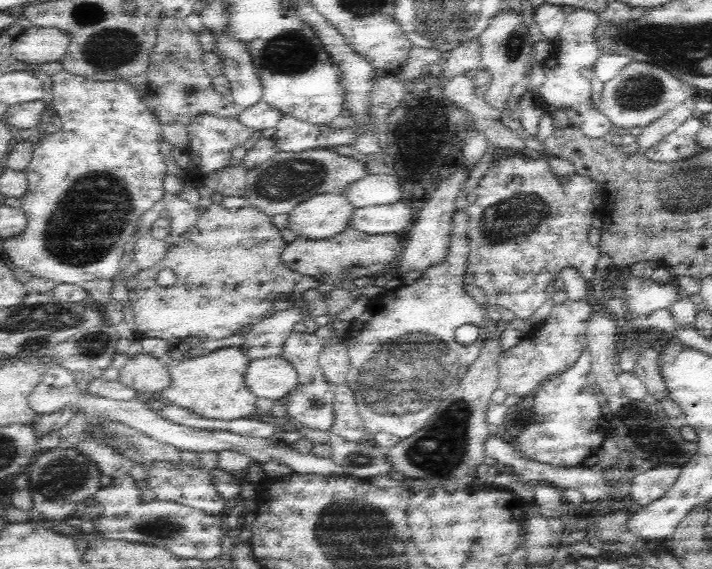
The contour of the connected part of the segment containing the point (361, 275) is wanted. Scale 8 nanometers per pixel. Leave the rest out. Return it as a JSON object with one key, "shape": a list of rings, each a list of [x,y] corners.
{"shape":[[[352,228],[339,232],[330,240],[310,240],[297,238],[286,245],[281,254],[282,262],[292,270],[315,278],[318,283],[340,285],[340,283],[360,283],[372,277],[380,276],[390,270],[403,242],[396,238],[398,234],[366,234]]]}

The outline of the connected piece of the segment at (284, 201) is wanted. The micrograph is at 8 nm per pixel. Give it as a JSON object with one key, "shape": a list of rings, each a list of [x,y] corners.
{"shape":[[[315,149],[305,152],[290,153],[280,151],[271,160],[253,166],[247,172],[246,202],[256,207],[267,216],[288,214],[310,197],[336,193],[344,195],[352,184],[370,176],[362,161],[341,156],[330,149]]]}

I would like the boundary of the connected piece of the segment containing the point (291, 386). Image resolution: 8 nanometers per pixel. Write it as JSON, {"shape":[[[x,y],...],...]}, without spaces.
{"shape":[[[278,355],[252,360],[245,383],[258,398],[274,401],[291,395],[299,382],[294,365]]]}

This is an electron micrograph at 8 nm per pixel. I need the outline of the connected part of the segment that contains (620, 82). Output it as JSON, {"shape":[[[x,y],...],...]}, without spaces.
{"shape":[[[632,61],[617,77],[603,86],[599,111],[614,128],[641,128],[670,112],[684,100],[695,96],[695,87],[678,79],[666,69],[640,61]]]}

